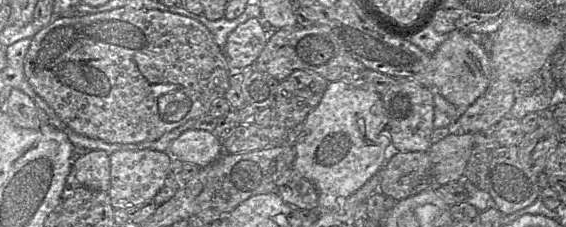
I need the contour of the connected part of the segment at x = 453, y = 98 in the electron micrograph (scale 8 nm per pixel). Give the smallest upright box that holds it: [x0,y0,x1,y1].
[431,29,490,106]

